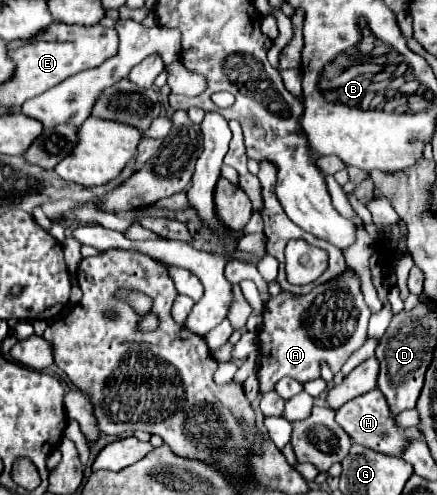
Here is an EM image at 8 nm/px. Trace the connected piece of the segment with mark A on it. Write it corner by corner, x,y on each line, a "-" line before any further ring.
351,268
323,286
315,286
305,296
291,294
287,290
271,296
265,304
263,324
257,336
259,354
263,356
257,372
261,392
273,390
277,380
283,376
291,376
301,384
315,380
321,374
323,364
327,364
333,372
341,370
347,358
367,340
369,316
371,310
363,300
359,276

